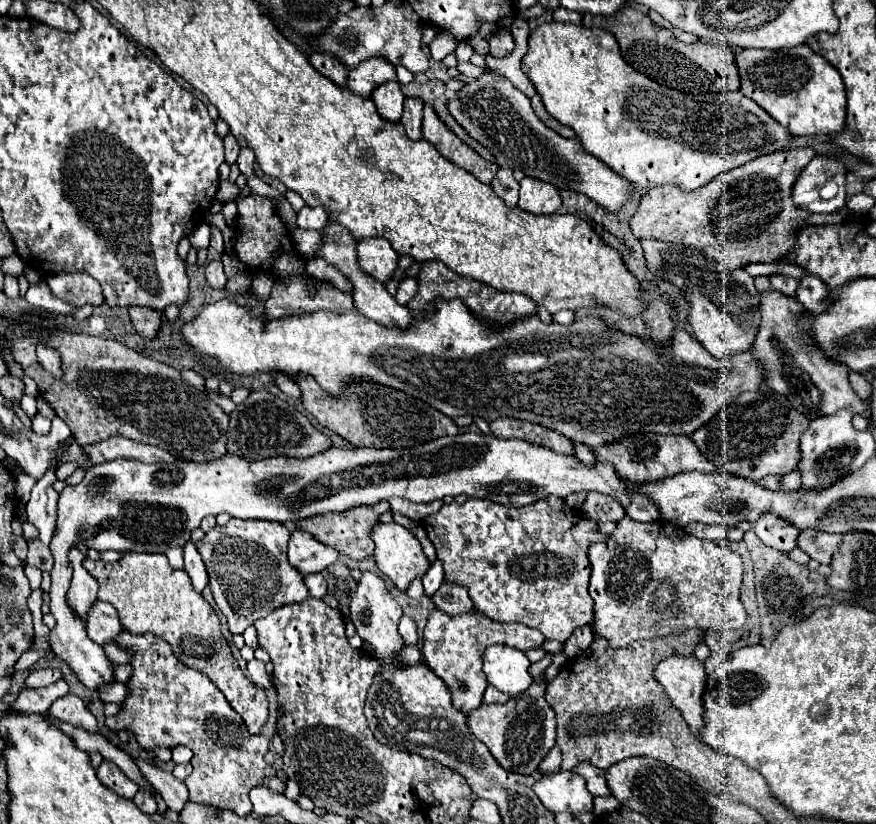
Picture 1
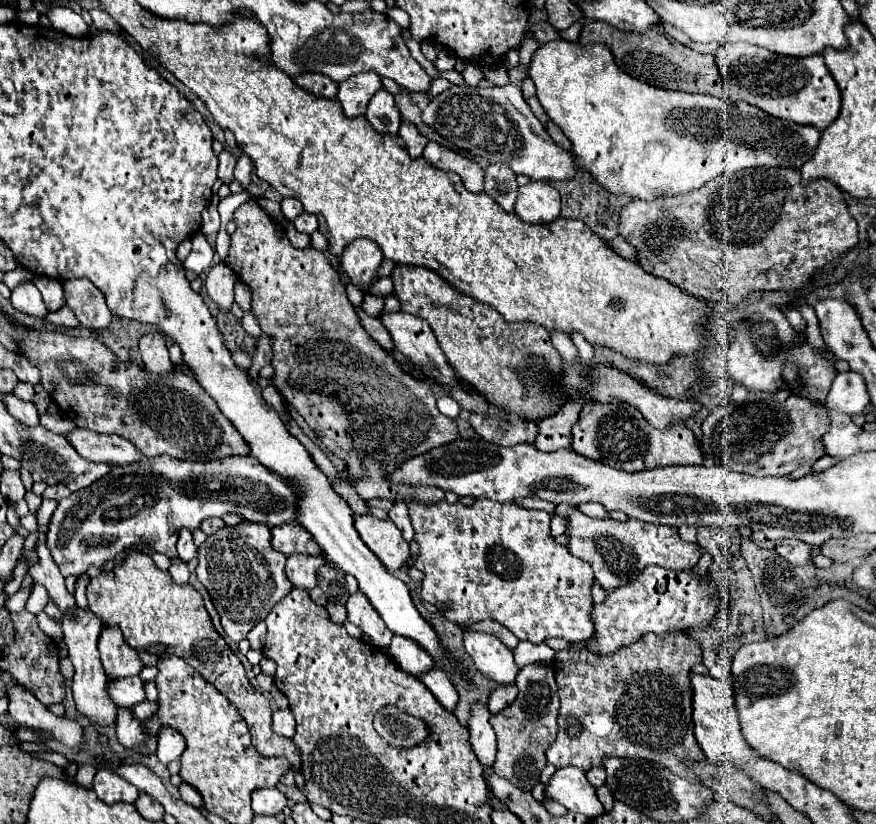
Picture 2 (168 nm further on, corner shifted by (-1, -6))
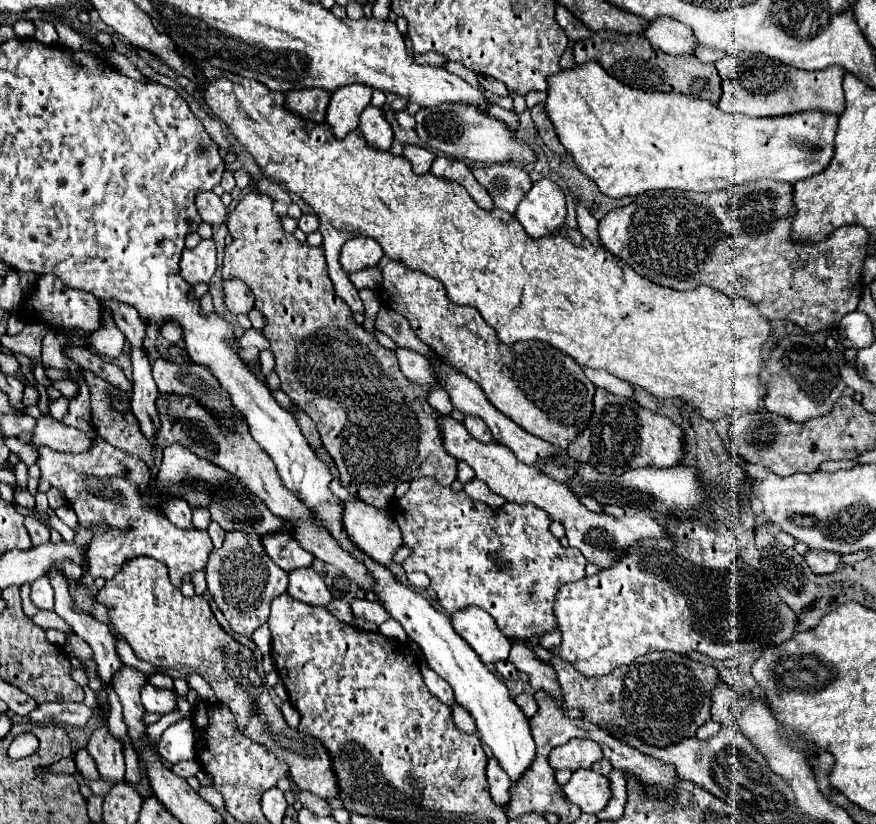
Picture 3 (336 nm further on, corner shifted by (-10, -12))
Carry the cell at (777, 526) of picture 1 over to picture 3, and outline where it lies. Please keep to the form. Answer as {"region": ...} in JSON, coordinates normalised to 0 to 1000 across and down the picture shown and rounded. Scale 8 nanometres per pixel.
{"region":[[[925,667],[920,675],[920,684],[932,694],[932,697],[950,697],[959,689],[961,675],[943,667]]]}

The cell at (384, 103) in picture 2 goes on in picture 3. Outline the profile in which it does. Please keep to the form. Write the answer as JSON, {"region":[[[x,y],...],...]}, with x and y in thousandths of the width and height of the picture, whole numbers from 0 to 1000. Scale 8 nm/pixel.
{"region":[[[420,129],[413,141],[411,141],[411,150],[406,155],[411,160],[411,165],[416,167],[416,172],[429,182],[443,182],[447,175],[447,155],[445,150],[438,146],[436,131],[427,131]]]}

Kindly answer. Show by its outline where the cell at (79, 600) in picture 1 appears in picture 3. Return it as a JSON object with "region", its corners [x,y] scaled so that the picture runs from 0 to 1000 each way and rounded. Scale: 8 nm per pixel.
{"region":[[[116,876],[116,881],[105,891],[103,900],[98,903],[98,910],[107,920],[116,947],[123,947],[128,951],[142,949],[144,930],[142,930],[139,900],[128,896],[121,876]]]}

